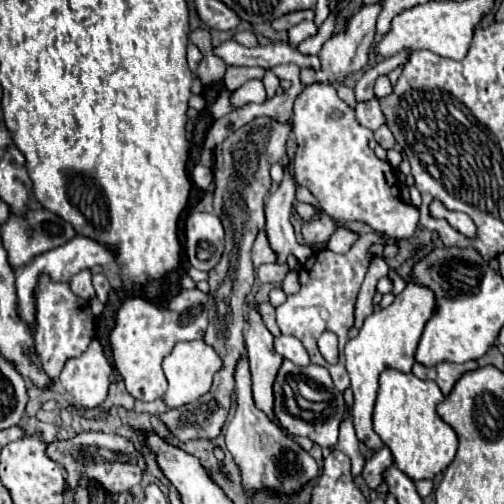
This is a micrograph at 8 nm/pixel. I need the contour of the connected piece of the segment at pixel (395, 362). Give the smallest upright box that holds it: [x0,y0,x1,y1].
[344,283,434,451]

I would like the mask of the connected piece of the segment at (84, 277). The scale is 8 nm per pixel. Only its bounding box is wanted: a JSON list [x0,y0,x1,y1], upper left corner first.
[70,269,94,301]

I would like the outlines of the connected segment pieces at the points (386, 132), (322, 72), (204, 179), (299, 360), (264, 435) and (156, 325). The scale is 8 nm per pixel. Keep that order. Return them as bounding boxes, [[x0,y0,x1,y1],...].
[[374,125,396,151],[302,3,380,85],[192,165,212,189],[274,335,310,367],[226,357,318,495],[110,289,208,401]]

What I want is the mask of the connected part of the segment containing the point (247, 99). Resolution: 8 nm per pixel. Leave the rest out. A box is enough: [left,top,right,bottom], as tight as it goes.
[230,79,266,107]

